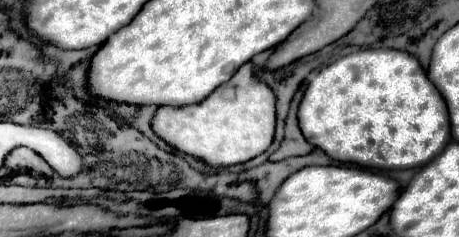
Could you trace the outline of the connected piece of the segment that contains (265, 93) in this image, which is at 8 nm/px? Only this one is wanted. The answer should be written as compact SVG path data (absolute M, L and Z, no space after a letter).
M246 63L204 101L176 109L160 107L152 117L152 131L174 149L192 155L210 167L238 165L270 147L276 127L274 103L276 97L272 89L266 83L260 83L252 63Z

